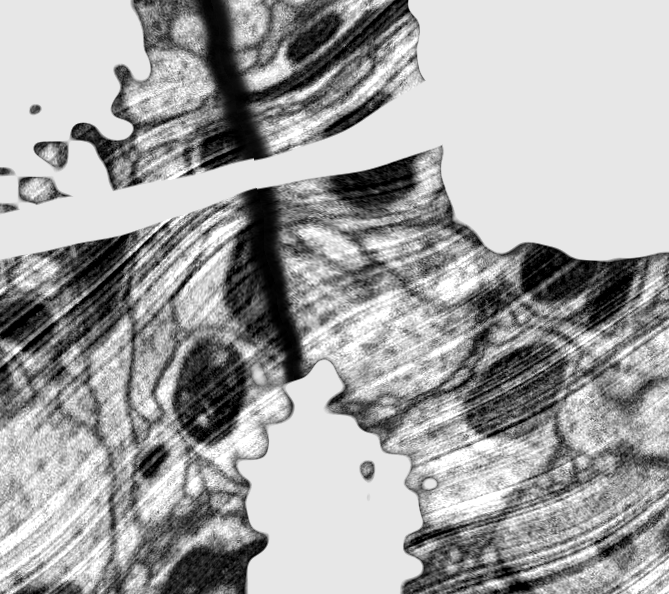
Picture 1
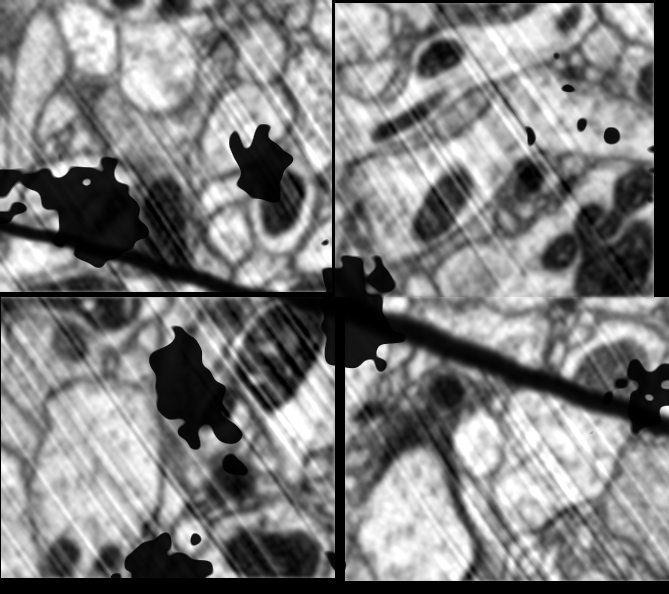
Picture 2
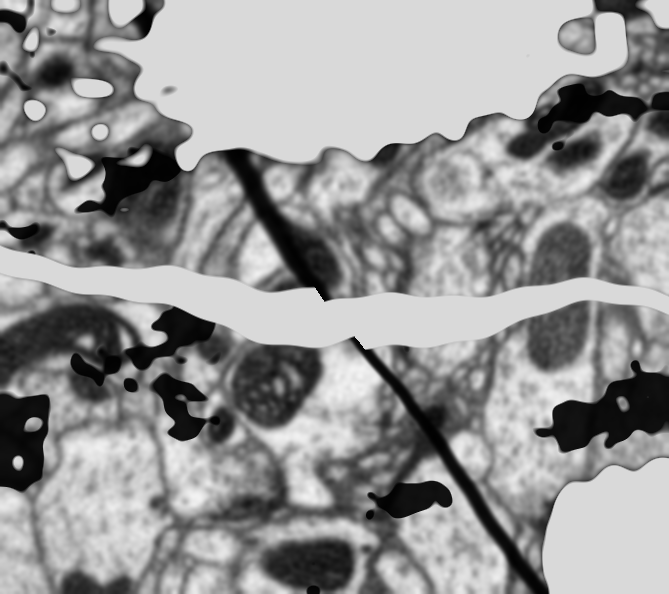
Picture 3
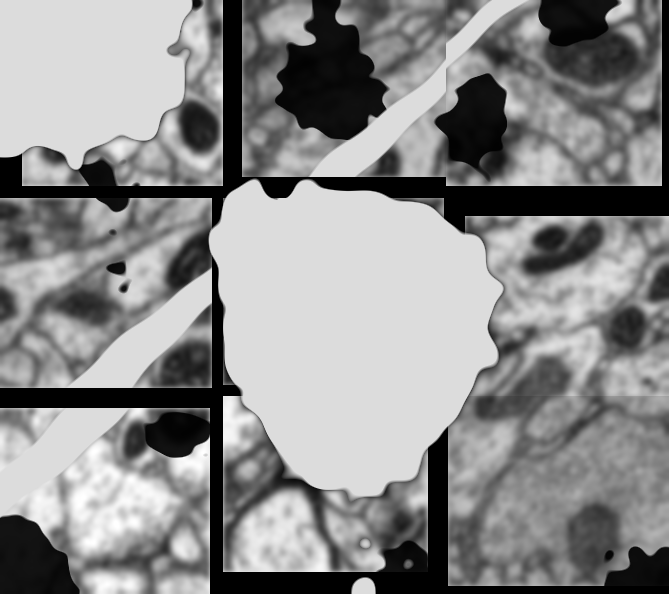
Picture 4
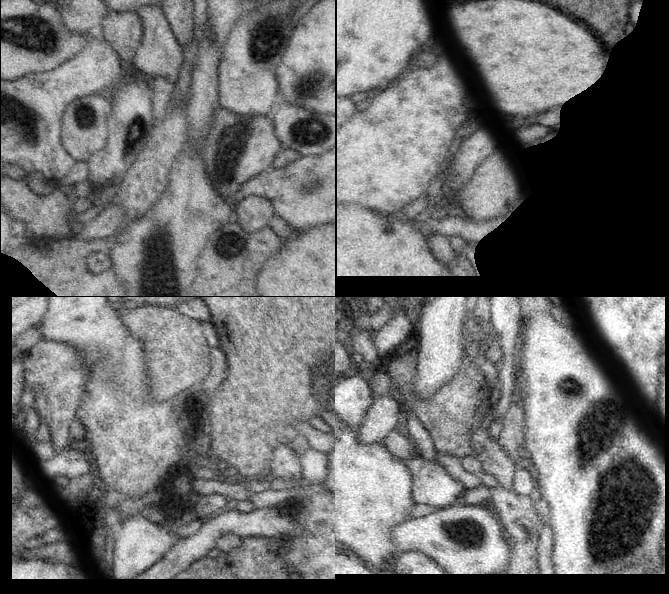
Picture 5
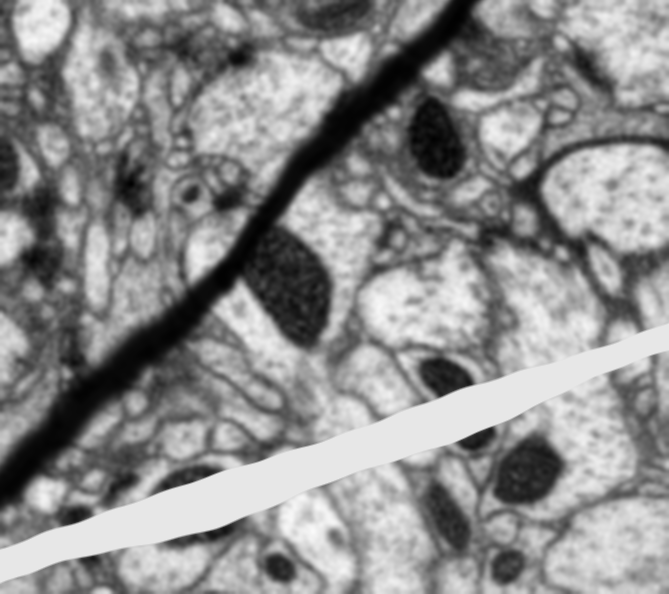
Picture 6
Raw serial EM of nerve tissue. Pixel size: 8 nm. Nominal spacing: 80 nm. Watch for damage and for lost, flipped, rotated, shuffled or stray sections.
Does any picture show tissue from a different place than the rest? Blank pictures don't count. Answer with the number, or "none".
none

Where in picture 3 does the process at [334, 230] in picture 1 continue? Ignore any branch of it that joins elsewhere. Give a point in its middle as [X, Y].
[410, 214]

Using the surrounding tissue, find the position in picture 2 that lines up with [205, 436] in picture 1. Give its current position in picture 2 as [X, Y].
[267, 398]

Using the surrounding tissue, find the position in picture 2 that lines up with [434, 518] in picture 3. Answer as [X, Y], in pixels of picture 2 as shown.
[393, 538]

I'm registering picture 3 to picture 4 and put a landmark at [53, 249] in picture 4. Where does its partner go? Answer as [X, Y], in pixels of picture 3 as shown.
[156, 242]

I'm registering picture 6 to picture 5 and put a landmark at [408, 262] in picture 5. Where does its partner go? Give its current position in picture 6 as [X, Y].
[649, 507]

